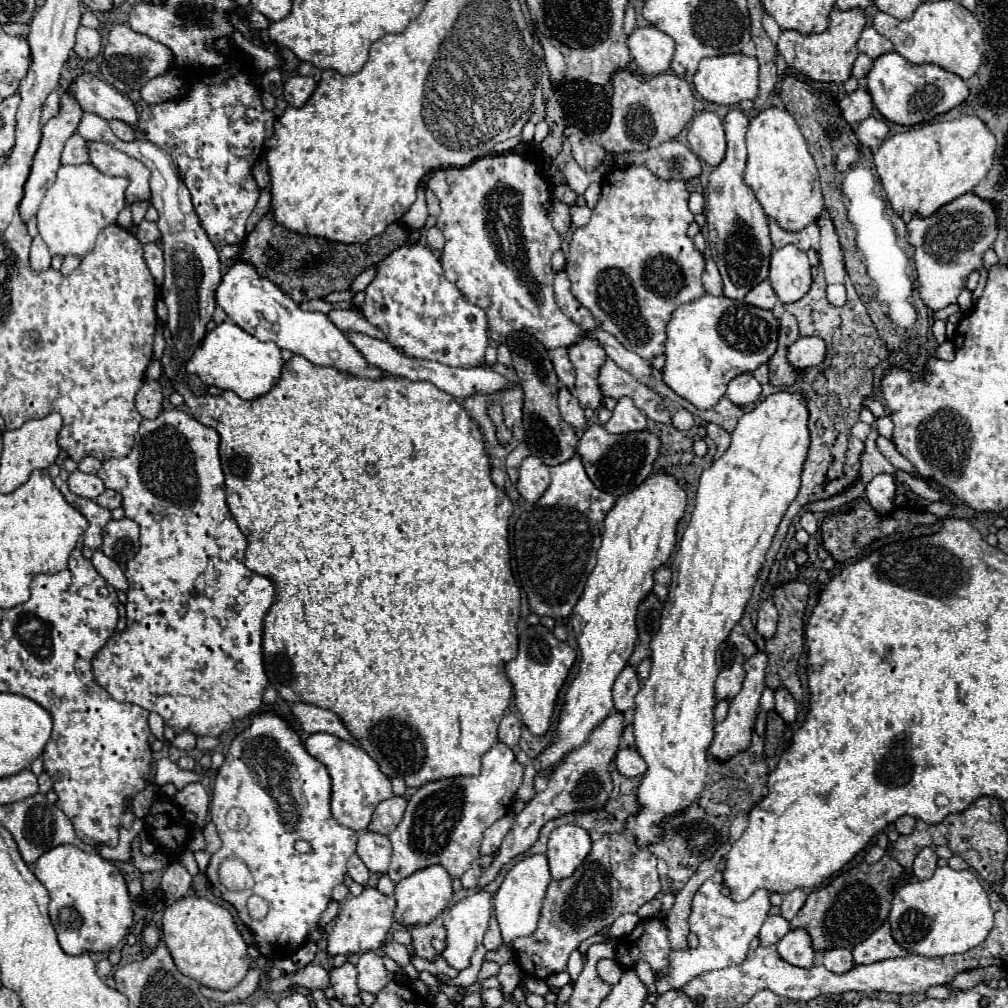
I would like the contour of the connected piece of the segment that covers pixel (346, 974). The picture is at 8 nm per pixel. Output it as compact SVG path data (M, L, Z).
M343 963L341 967L333 967L329 971L329 979L331 979L331 987L335 991L335 997L343 1003L343 1005L361 1005L361 997L359 997L359 987L357 987L357 969L353 963Z

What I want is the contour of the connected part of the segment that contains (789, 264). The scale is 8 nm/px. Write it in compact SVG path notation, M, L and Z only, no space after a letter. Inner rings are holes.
M785 245L771 253L769 279L783 303L799 301L809 291L813 282L811 268L807 253L795 245Z

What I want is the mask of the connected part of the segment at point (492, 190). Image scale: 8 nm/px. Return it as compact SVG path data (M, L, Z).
M503 153L495 157L483 157L461 169L437 169L427 185L441 203L441 213L437 217L437 229L445 235L445 249L441 253L441 265L445 279L455 283L457 289L469 303L475 303L487 313L489 335L497 343L505 343L509 333L527 331L537 337L547 349L571 347L585 337L593 337L601 343L607 357L613 359L621 369L629 371L637 381L647 383L651 375L651 365L639 355L627 351L611 333L601 327L593 331L581 329L577 323L567 319L553 299L553 271L551 255L561 249L561 235L553 229L547 209L551 205L551 191L547 189L545 179L537 163L515 153Z

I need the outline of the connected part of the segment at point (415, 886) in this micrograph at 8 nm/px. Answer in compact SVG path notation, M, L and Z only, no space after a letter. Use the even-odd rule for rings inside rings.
M431 865L425 869L419 869L417 873L401 879L395 885L395 899L397 899L397 907L395 907L395 921L405 925L405 927L413 927L413 925L427 925L431 923L437 915L441 915L441 911L449 905L453 895L451 889L451 877L447 873L445 867L441 865Z

